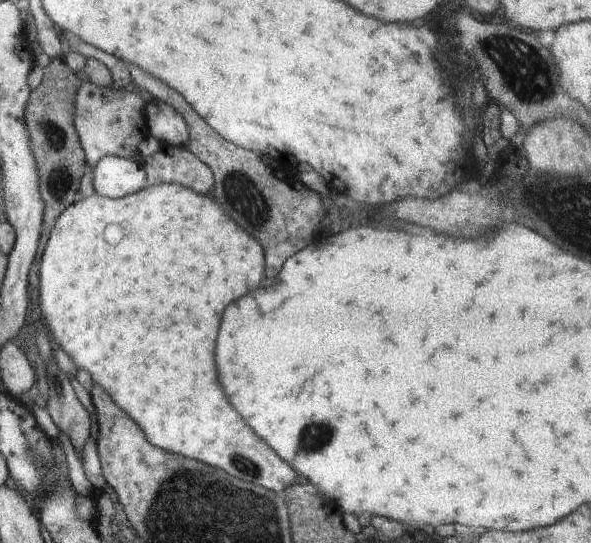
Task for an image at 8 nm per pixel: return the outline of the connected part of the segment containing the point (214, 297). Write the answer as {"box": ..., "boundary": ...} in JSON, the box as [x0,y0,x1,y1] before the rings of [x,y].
{"box":[40,183,298,495],"boundary":[[[160,183],[154,186],[145,186],[137,193],[124,198],[110,198],[99,194],[84,197],[73,203],[56,219],[51,228],[50,237],[45,247],[40,266],[40,325],[47,334],[55,337],[60,348],[73,360],[79,370],[85,370],[93,382],[97,382],[111,399],[139,426],[145,437],[155,446],[165,451],[203,461],[217,469],[227,471],[229,475],[247,483],[267,487],[275,493],[283,495],[284,490],[295,485],[298,474],[283,459],[275,455],[263,438],[260,438],[246,423],[245,420],[225,401],[221,387],[217,383],[217,369],[215,369],[215,339],[221,323],[223,309],[241,295],[247,295],[251,289],[257,289],[263,271],[265,259],[261,245],[251,239],[239,225],[235,225],[215,201],[193,193],[191,189],[179,184]]]}

